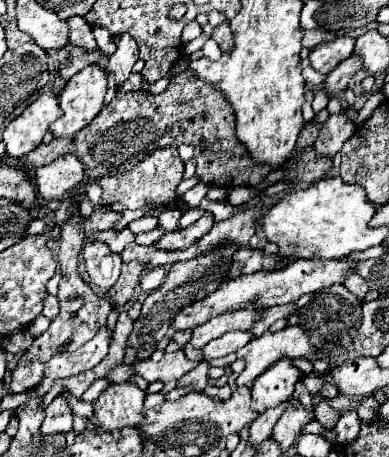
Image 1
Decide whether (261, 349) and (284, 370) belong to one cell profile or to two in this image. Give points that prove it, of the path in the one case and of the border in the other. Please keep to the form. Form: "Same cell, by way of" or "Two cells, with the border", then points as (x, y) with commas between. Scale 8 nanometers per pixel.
Two cells, with the border (250, 388), (253, 386), (254, 380), (264, 374), (268, 368), (271, 368), (284, 358), (292, 359)

